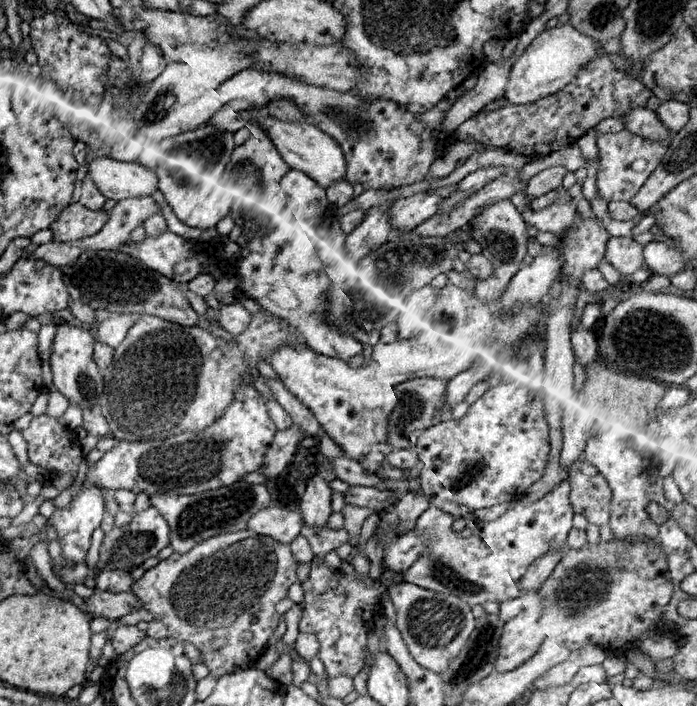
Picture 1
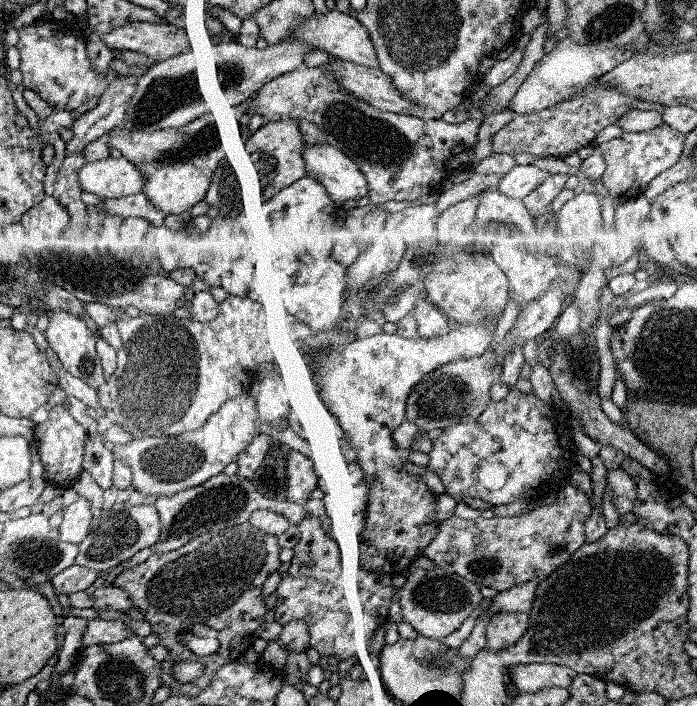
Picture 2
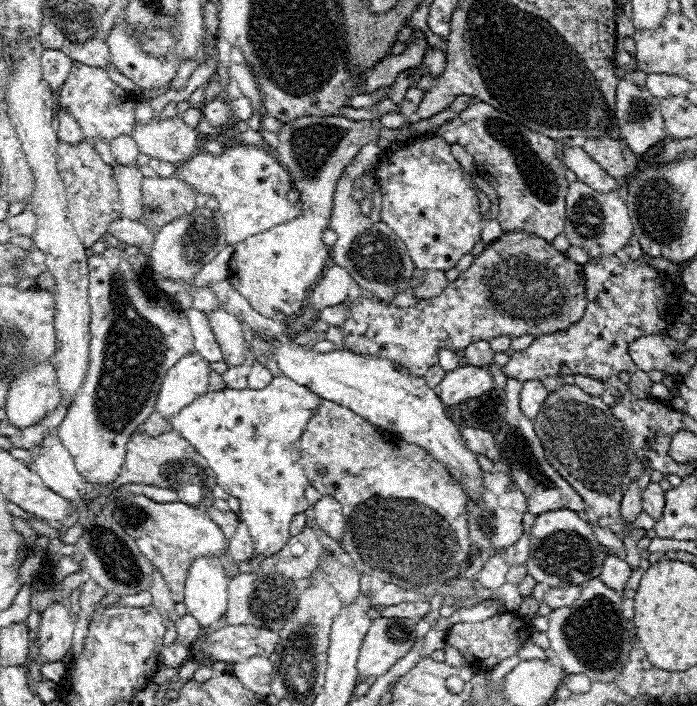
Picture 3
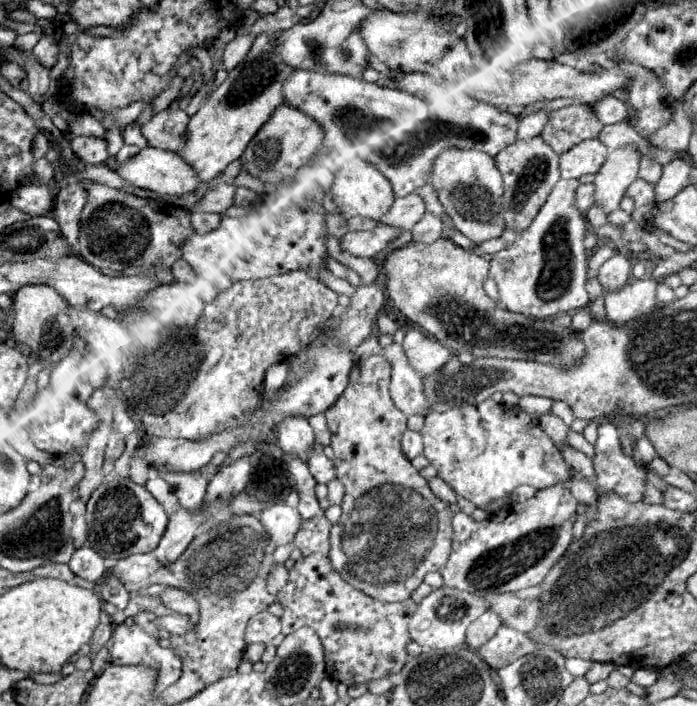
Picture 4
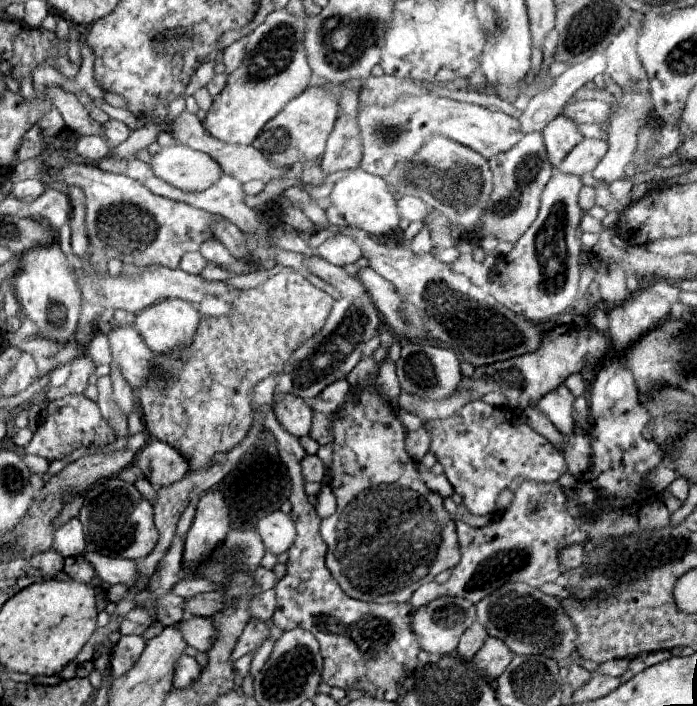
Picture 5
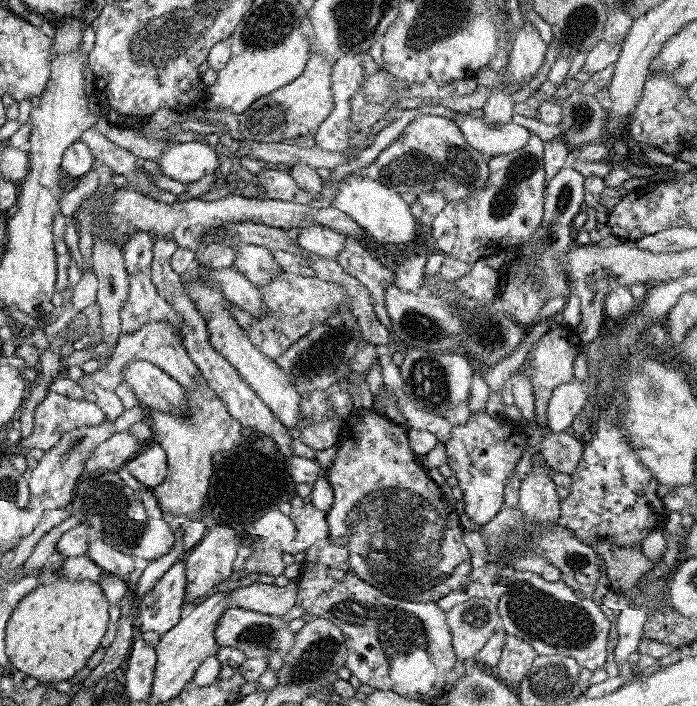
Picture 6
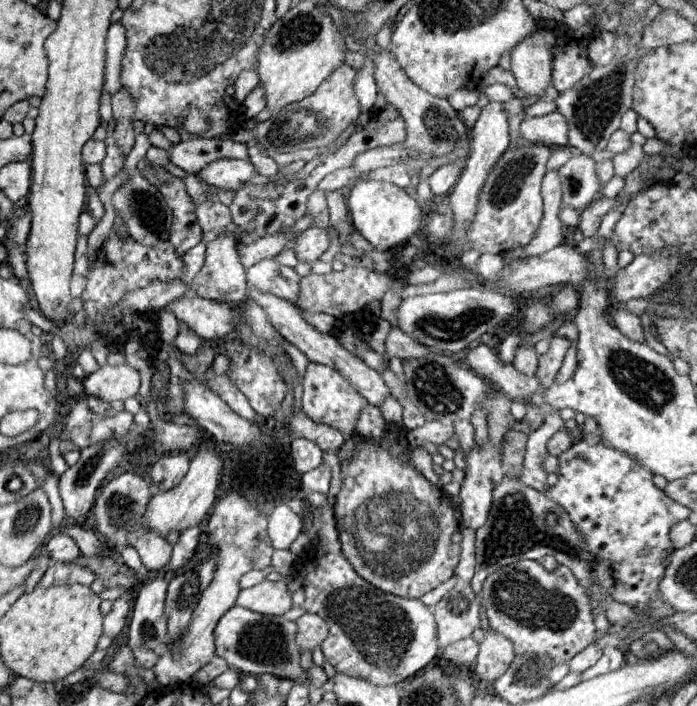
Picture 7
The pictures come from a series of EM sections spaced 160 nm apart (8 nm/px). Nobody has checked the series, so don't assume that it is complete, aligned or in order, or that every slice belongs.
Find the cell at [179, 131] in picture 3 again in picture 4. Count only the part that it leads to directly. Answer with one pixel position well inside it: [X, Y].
[612, 181]

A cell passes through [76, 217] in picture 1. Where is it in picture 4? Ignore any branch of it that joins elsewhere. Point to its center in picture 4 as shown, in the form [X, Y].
[38, 201]

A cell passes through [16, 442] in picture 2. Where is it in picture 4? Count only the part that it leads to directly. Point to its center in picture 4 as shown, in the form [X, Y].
[1, 478]

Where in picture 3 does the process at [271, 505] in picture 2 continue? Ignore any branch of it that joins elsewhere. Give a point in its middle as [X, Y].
[523, 456]

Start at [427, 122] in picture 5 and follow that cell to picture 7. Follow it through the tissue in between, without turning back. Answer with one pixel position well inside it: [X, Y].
[552, 129]

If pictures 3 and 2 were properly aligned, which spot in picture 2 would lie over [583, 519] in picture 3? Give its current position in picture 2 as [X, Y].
[138, 557]

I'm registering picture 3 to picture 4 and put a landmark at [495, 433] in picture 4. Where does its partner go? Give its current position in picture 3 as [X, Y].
[405, 198]

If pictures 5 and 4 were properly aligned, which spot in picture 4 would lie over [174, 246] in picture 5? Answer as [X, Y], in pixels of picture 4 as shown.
[169, 250]

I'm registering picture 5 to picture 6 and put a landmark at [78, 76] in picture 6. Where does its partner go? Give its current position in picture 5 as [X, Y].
[90, 73]

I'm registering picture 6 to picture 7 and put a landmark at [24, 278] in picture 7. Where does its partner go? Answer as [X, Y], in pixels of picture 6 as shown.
[6, 286]

